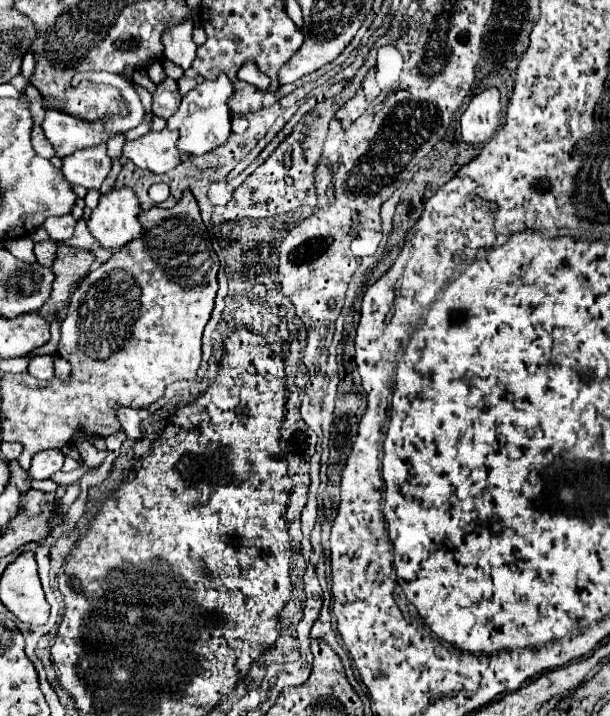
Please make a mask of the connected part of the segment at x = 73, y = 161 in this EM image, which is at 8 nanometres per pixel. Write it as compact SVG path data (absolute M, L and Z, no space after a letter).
M106 144L90 146L88 150L78 150L62 162L62 172L66 180L84 188L100 188L100 184L112 170L112 158L106 152Z

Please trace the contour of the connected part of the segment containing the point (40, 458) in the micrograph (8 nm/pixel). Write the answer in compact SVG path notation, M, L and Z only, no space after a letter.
M42 450L32 458L32 466L28 474L34 480L46 480L62 468L62 462L64 462L64 454L60 450Z

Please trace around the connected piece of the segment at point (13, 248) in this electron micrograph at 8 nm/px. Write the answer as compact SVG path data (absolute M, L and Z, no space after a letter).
M30 236L10 240L10 242L6 242L6 248L12 252L13 256L22 262L26 262L27 264L36 262L36 257L33 252L34 241Z

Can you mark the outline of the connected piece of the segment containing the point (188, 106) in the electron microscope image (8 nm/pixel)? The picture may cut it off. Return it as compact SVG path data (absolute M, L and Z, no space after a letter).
M220 74L216 80L204 80L186 96L182 96L182 104L174 116L168 118L168 128L178 130L178 150L182 154L206 154L224 142L228 142L232 134L232 118L228 98L234 94L234 84L226 74Z

